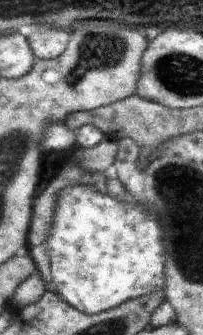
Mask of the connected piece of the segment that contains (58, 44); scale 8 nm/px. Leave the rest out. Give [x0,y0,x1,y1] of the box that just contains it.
[25,26,68,59]

